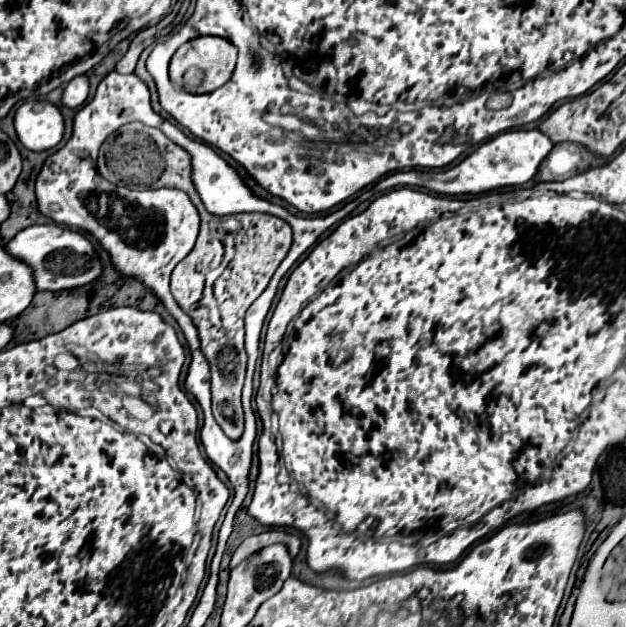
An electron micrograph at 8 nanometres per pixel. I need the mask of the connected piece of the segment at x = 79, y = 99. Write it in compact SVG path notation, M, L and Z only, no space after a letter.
M78 75L74 77L66 89L64 89L64 95L62 95L62 103L66 107L80 107L86 97L88 97L88 91L90 91L90 81L86 75Z

